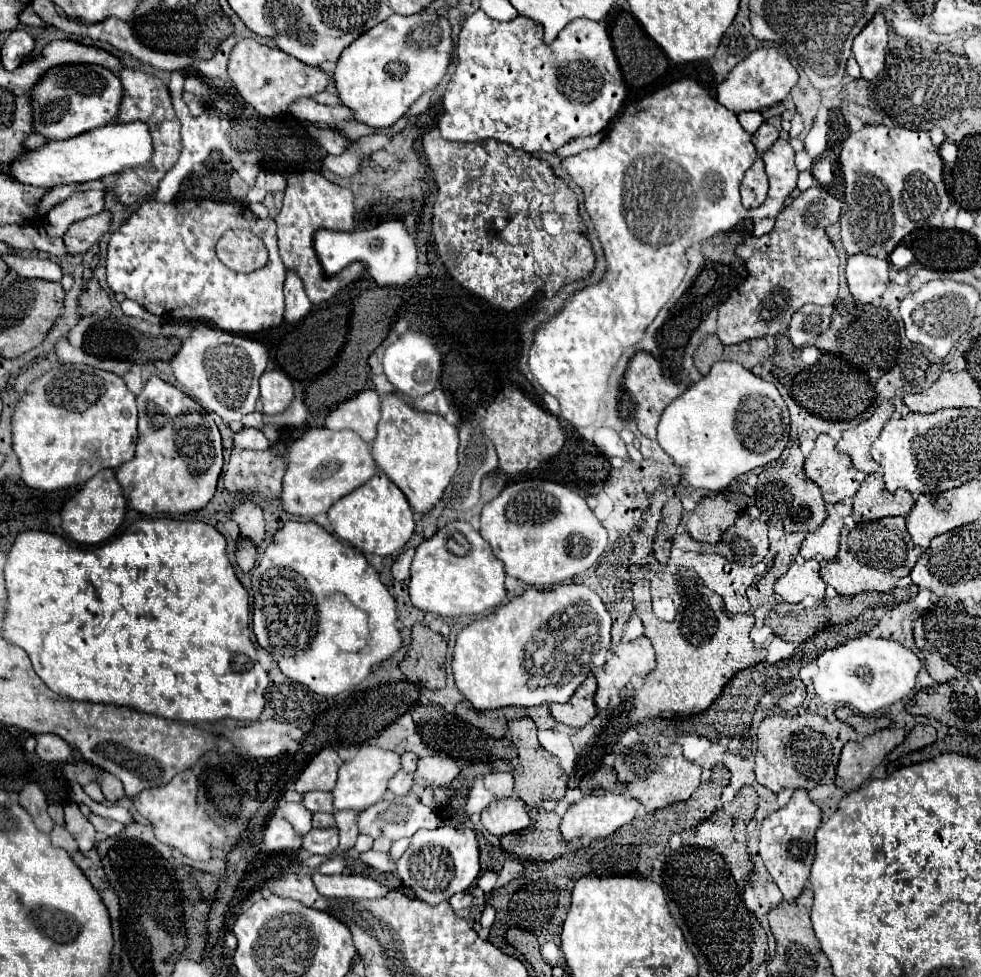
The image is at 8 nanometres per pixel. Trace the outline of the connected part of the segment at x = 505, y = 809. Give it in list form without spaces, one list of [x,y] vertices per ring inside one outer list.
[[[513,798],[495,800],[489,808],[481,812],[481,822],[485,830],[495,836],[507,836],[507,834],[525,830],[531,824],[525,804]]]

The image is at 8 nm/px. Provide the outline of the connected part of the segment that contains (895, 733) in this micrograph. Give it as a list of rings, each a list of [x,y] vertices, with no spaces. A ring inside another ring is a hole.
[[[887,728],[865,736],[863,740],[845,744],[837,768],[837,786],[845,792],[859,788],[869,780],[871,772],[885,760],[885,756],[905,740],[905,734],[907,732],[901,728]]]

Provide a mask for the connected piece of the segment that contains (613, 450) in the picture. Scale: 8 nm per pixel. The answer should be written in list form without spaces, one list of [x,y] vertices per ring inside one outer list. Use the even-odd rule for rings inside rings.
[[[599,428],[595,432],[595,446],[605,454],[605,456],[619,456],[623,460],[629,460],[625,442],[619,438],[619,434],[611,428]]]

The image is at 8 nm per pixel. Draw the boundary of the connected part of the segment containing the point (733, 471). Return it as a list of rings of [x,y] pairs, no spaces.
[[[717,362],[705,378],[689,386],[665,408],[657,426],[657,442],[675,460],[691,486],[719,492],[741,474],[779,460],[789,442],[789,428],[787,404],[773,382],[755,376],[737,362]]]

